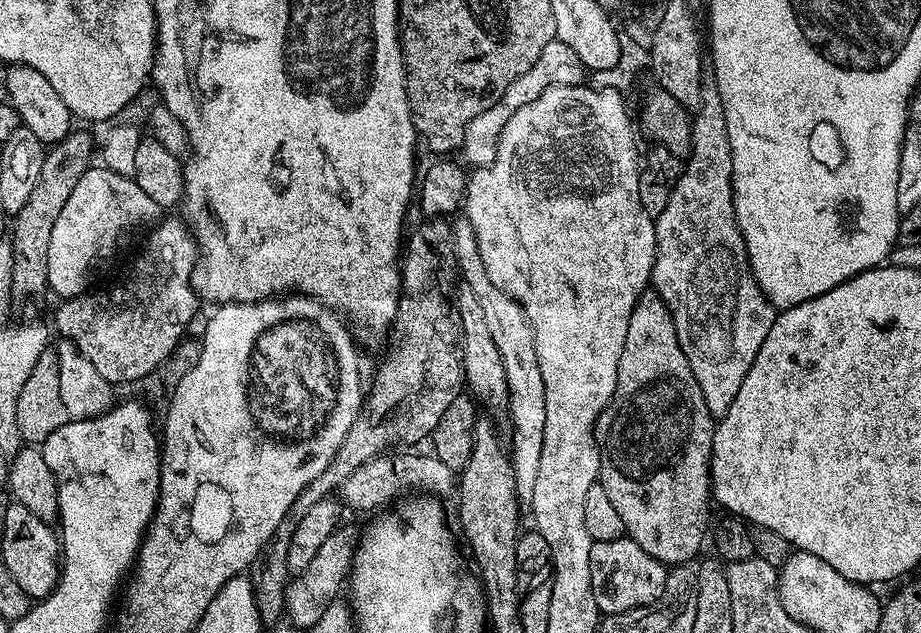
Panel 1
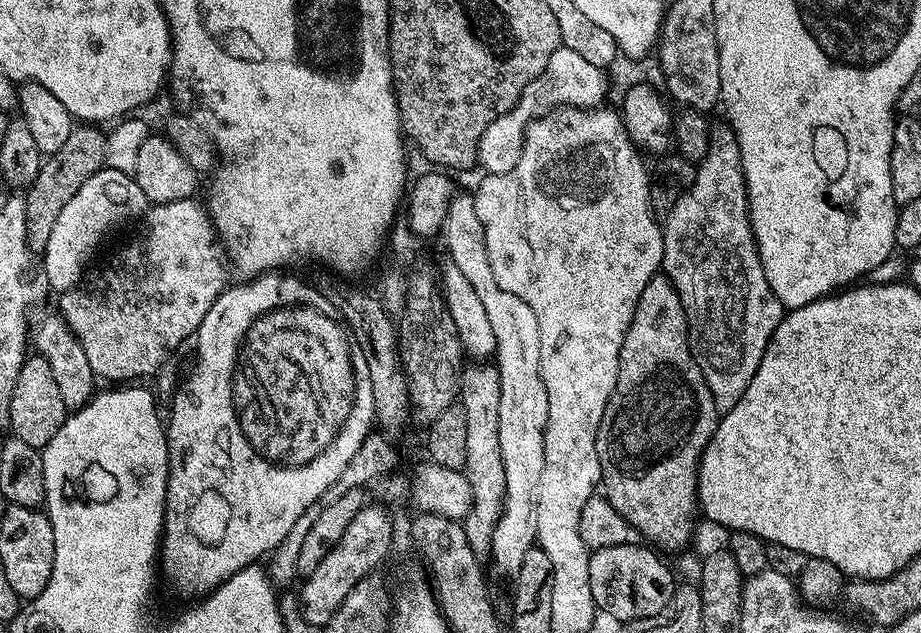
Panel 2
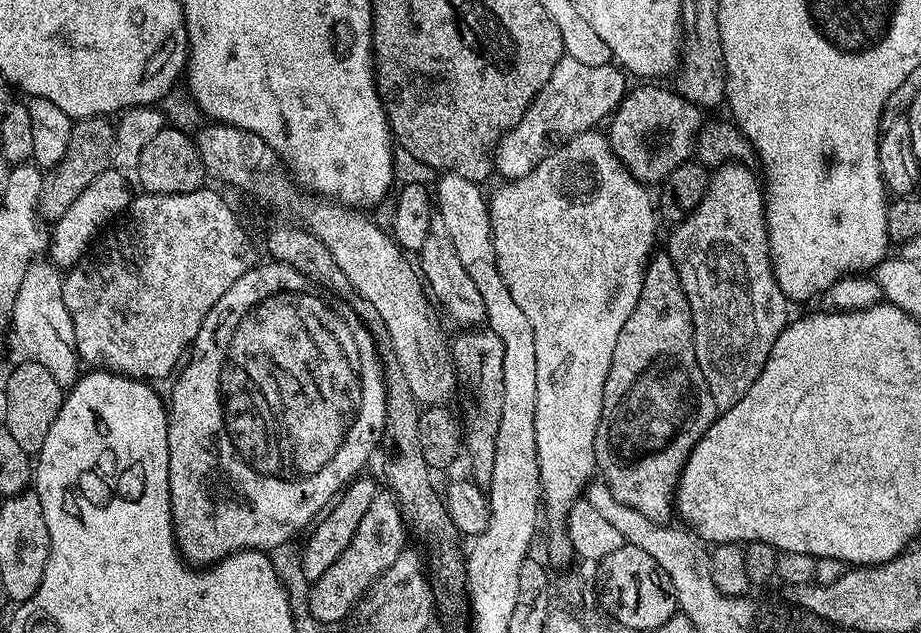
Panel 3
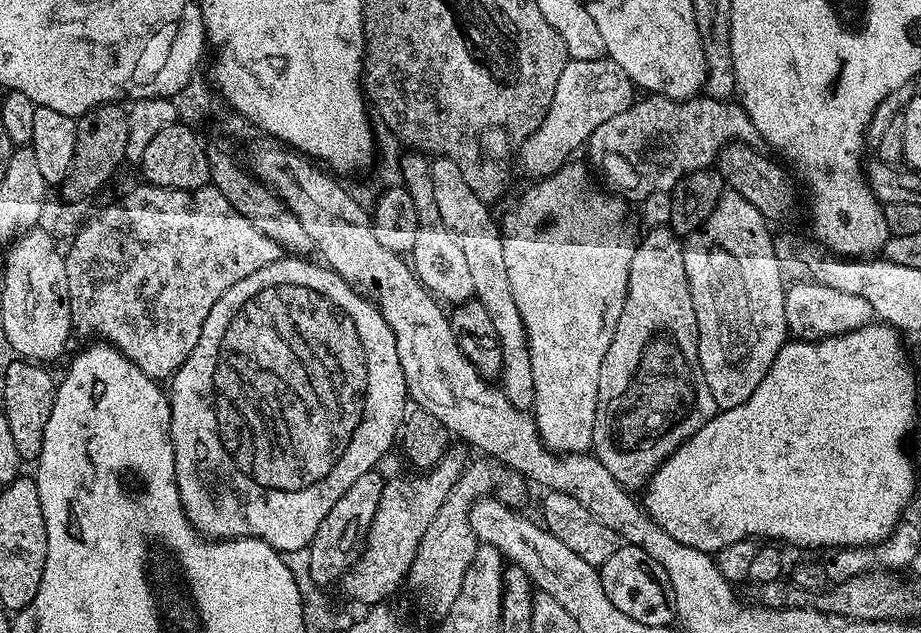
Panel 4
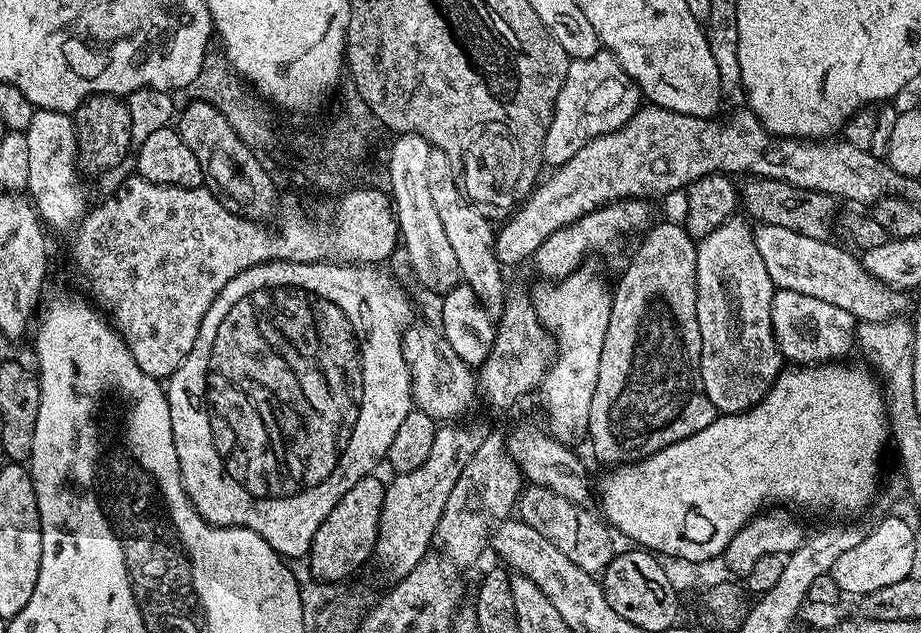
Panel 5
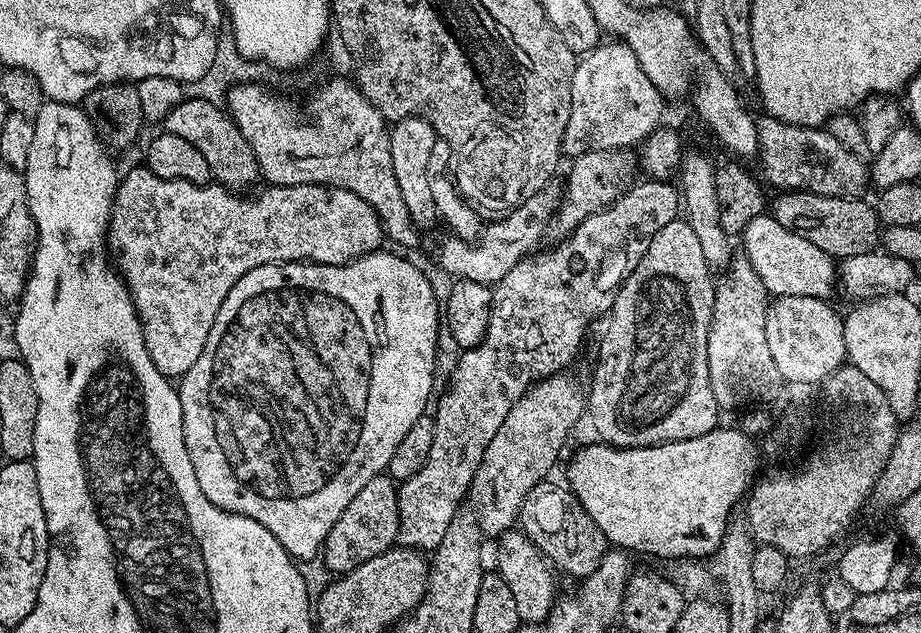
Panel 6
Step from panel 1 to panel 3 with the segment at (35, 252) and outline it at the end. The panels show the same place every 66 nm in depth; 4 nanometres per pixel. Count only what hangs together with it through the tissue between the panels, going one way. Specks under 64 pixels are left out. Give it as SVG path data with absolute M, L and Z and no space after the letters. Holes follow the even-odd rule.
M86 116L73 123L66 154L53 168L43 173L44 181L38 198L41 221L60 220L62 214L74 206L74 198L78 198L78 194L82 194L82 190L86 190L86 186L98 178L98 174L109 171L115 132L113 121L102 116Z

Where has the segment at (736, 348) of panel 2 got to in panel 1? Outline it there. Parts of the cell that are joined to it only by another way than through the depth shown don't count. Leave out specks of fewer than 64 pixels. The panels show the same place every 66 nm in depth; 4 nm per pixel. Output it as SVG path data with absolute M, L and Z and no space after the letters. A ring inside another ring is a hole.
M705 78L702 82L702 94L699 107L695 109L692 118L692 152L683 165L678 182L666 202L666 210L654 218L656 225L656 261L652 267L651 287L666 302L666 306L672 315L672 321L678 334L678 346L682 346L682 354L686 354L686 362L690 362L690 370L694 370L694 378L698 378L698 386L702 386L702 398L706 398L706 406L714 418L719 418L730 410L734 398L738 398L738 386L750 374L750 366L754 366L754 358L758 358L758 350L762 350L762 342L766 342L766 334L770 334L770 326L774 326L778 315L777 309L772 307L762 290L756 284L752 273L752 267L746 254L746 242L738 230L738 222L734 214L734 198L732 197L732 163L730 162L730 138L726 134L726 114L722 106L722 98L718 94L718 86L715 79Z

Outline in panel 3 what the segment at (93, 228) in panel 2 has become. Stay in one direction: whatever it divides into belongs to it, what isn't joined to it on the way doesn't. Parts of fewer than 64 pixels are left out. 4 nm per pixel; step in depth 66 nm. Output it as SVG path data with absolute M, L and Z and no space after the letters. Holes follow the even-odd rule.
M123 171L103 172L98 174L98 178L94 178L94 182L90 182L90 186L86 186L86 190L82 190L82 194L78 194L78 198L74 198L74 206L70 206L70 210L66 210L66 214L62 214L62 218L55 221L53 228L56 229L51 229L51 263L61 270L77 267L85 259L84 251L87 250L88 243L90 243L90 248L101 230L107 229L113 221L123 217L124 213L128 211L128 205L134 199L134 192L128 189L127 178L129 180Z

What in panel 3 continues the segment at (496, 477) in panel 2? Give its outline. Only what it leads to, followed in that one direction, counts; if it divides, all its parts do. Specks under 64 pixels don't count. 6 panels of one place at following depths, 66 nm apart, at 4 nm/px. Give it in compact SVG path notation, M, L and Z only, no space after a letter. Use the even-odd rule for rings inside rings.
M476 326L471 330L460 330L456 337L450 340L450 359L459 383L468 387L472 395L472 409L468 412L468 428L463 429L462 440L472 451L471 479L477 484L486 486L492 481L494 474L494 450L498 422L502 418L502 338L494 334L487 326Z

